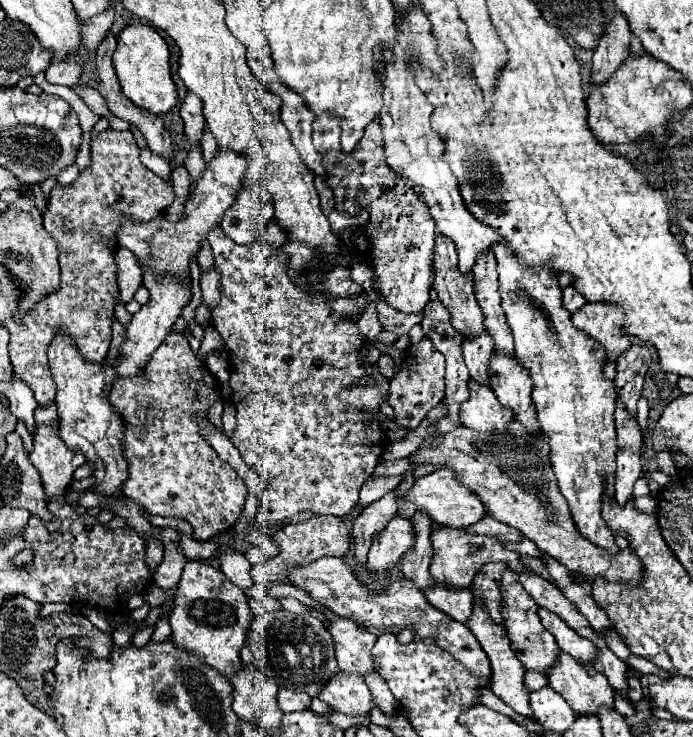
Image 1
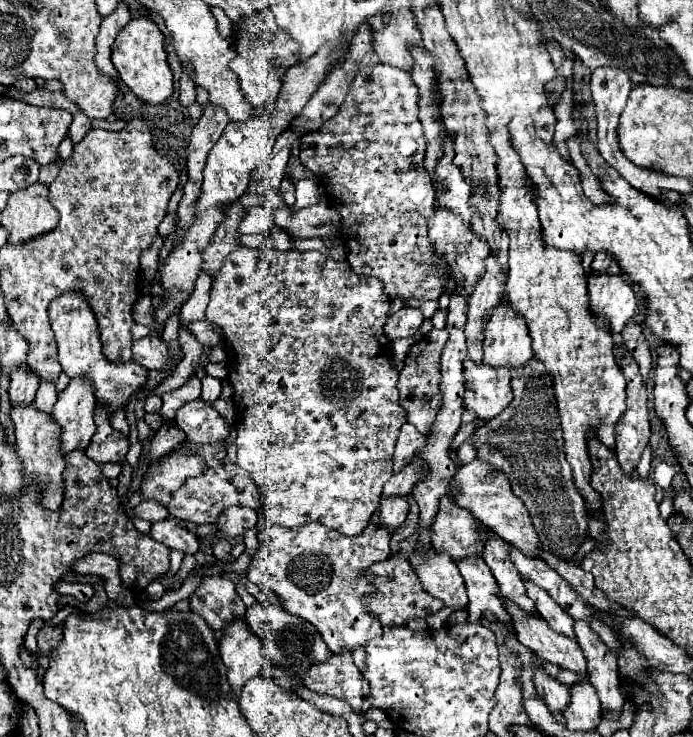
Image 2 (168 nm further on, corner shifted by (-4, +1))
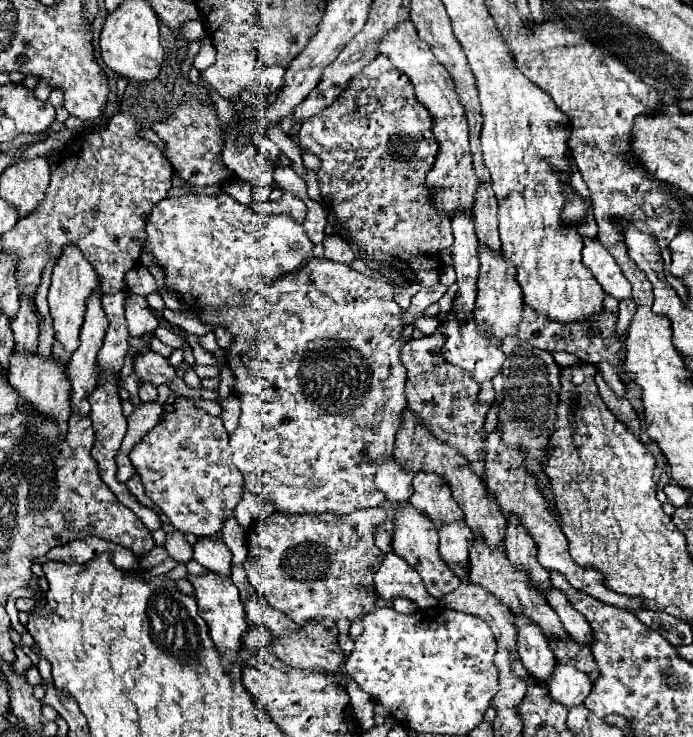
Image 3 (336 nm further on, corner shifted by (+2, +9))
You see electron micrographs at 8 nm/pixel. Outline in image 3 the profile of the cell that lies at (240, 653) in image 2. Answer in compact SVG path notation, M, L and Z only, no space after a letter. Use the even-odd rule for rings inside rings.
M206 571L202 575L186 575L186 579L196 589L198 613L202 615L202 619L206 619L206 623L210 627L210 637L212 637L214 645L218 647L218 651L220 653L224 653L228 649L238 651L238 647L242 645L242 635L248 631L246 613L244 613L240 595L238 595L238 587L232 583L230 577L222 577L214 571Z

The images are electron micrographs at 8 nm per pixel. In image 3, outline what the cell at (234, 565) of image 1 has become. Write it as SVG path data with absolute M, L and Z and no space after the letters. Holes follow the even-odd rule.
M184 397L174 401L174 411L148 431L130 451L130 461L140 475L146 495L162 509L170 523L198 537L214 537L224 519L242 497L242 473L232 463L228 435L222 419L208 415Z

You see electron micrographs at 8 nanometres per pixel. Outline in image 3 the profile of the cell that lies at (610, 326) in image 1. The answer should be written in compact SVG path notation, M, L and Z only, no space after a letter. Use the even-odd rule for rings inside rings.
M584 239L582 261L592 271L592 275L596 277L596 281L602 285L602 289L608 295L616 297L618 301L630 297L628 279L622 275L614 257L602 247L598 239Z

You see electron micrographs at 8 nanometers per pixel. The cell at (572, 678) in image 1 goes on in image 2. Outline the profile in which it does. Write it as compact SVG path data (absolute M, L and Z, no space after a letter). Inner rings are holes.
M506 603L506 611L510 611L510 617L514 619L518 641L530 647L540 659L580 675L588 673L586 657L582 655L582 649L574 639L566 635L556 635L556 631L552 631L544 619L526 615L518 607L514 607L514 603Z

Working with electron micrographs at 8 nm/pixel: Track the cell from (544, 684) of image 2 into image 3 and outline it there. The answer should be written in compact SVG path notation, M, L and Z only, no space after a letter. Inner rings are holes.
M514 615L514 627L516 627L516 651L520 653L524 667L528 669L530 675L536 675L536 679L546 681L548 675L552 675L556 657L550 649L544 631L540 629L538 623L532 623L522 615Z

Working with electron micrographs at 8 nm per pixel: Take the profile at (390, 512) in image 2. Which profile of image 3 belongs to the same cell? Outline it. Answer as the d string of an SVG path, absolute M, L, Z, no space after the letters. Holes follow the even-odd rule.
M388 457L376 471L376 487L380 491L384 491L384 495L388 495L388 501L408 501L412 495L412 473L402 465L398 465L394 461L394 457Z

